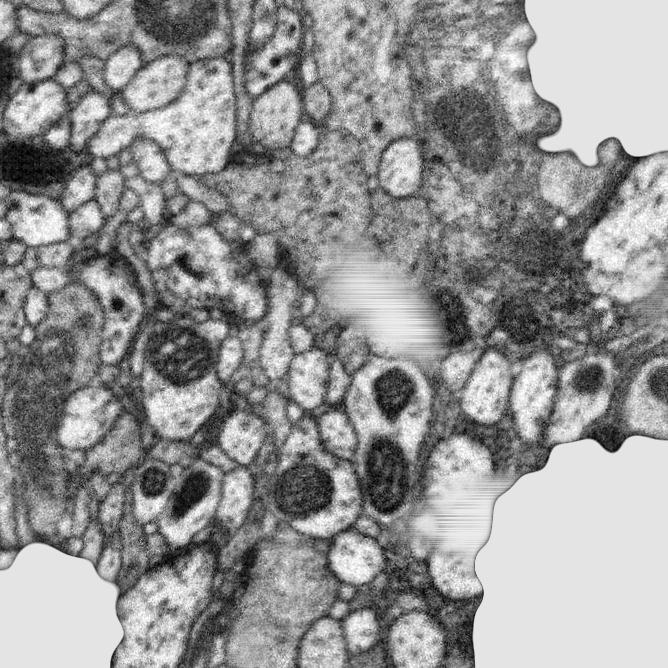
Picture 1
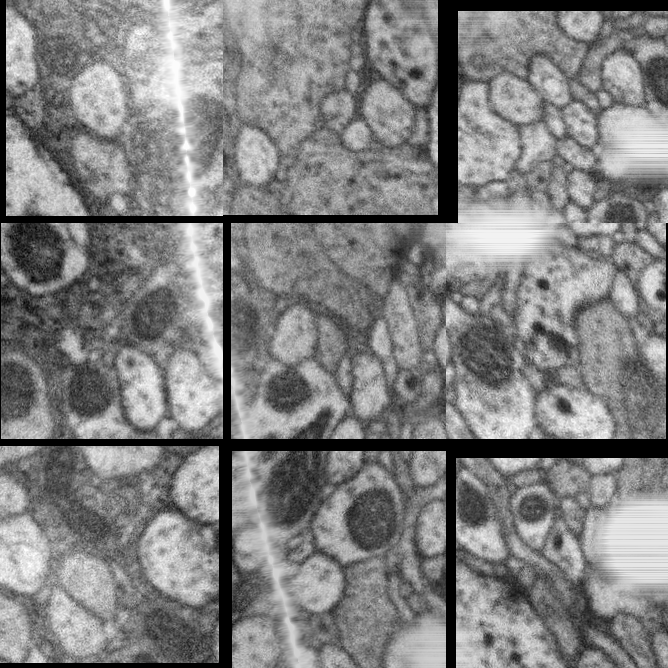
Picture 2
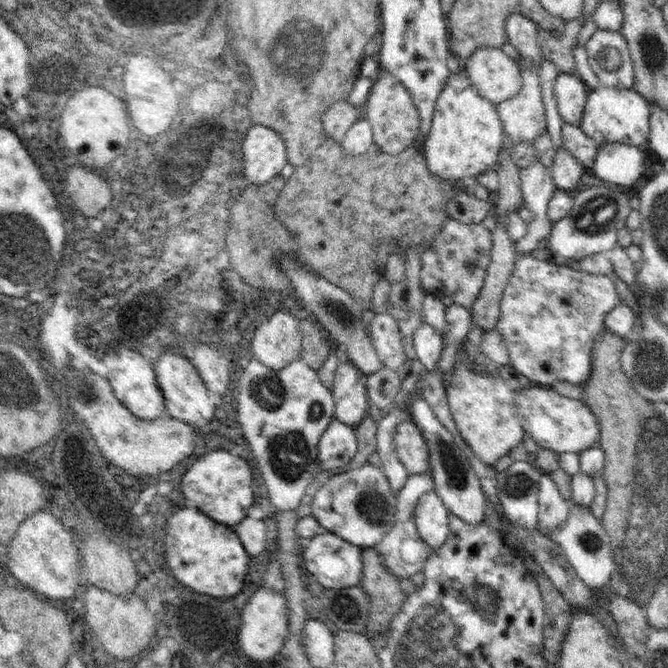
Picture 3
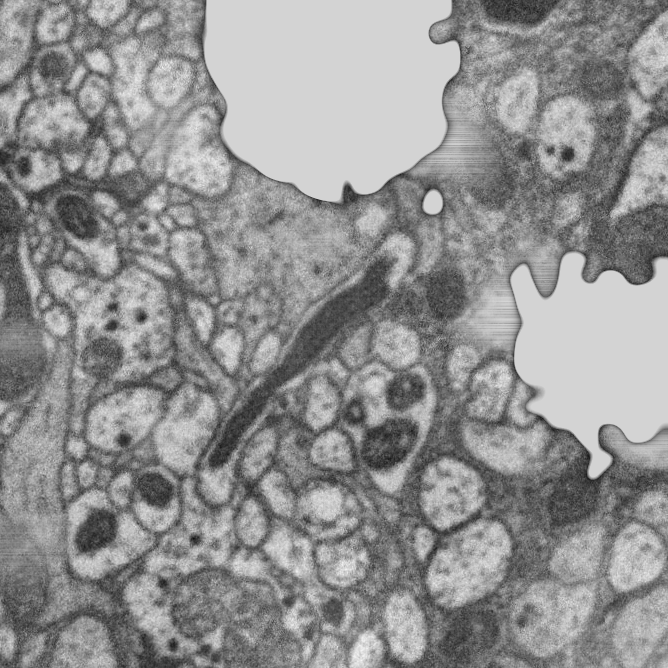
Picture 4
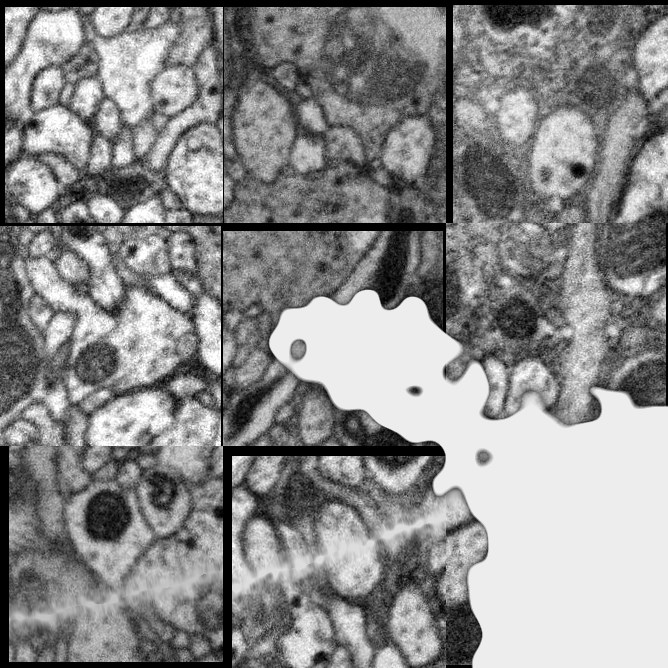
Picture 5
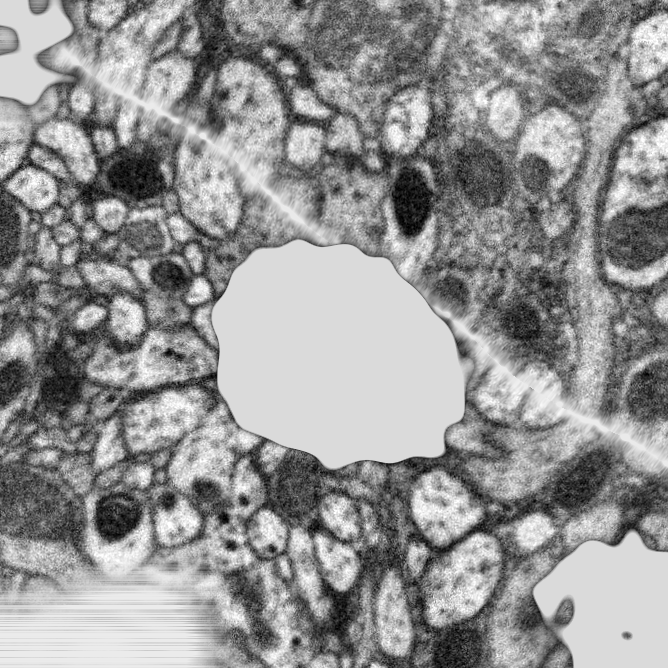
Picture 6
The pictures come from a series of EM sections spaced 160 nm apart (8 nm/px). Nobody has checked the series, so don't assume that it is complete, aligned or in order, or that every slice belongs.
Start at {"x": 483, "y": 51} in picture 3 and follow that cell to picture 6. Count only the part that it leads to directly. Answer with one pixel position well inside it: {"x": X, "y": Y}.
{"x": 166, "y": 82}

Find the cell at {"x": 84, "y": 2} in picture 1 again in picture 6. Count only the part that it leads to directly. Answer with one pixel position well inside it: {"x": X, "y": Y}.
{"x": 108, "y": 7}

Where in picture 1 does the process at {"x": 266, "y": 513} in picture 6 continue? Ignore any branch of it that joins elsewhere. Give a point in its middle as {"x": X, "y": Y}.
{"x": 236, "y": 500}

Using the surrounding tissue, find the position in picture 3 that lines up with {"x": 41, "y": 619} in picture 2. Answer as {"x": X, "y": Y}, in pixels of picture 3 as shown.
{"x": 78, "y": 622}

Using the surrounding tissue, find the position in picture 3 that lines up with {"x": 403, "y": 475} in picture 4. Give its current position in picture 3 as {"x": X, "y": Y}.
{"x": 270, "y": 478}

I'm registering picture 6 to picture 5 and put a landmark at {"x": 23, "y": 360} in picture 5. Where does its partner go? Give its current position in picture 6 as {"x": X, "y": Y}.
{"x": 32, "y": 358}

